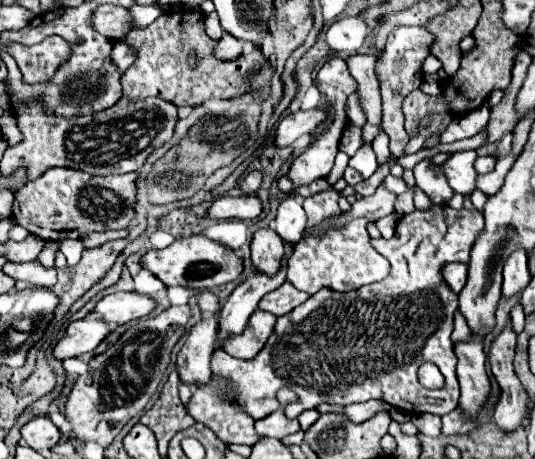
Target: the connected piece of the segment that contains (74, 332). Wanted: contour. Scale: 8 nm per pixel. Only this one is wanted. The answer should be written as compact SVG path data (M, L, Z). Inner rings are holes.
M89 314L83 320L71 322L65 330L65 336L55 346L53 354L61 360L75 358L85 352L93 352L113 330L97 314Z

